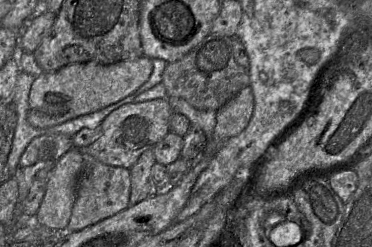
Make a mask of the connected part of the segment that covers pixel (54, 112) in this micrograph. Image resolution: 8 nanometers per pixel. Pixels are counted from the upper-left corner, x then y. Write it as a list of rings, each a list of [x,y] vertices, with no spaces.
[[[142,56],[111,65],[91,61],[70,64],[54,72],[44,72],[32,83],[27,121],[35,128],[49,128],[99,111],[134,93],[149,79],[152,70],[151,59]]]

